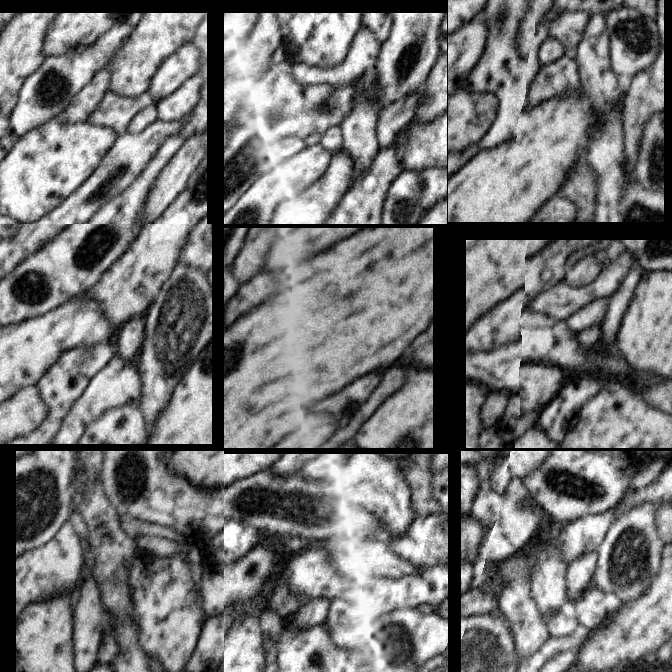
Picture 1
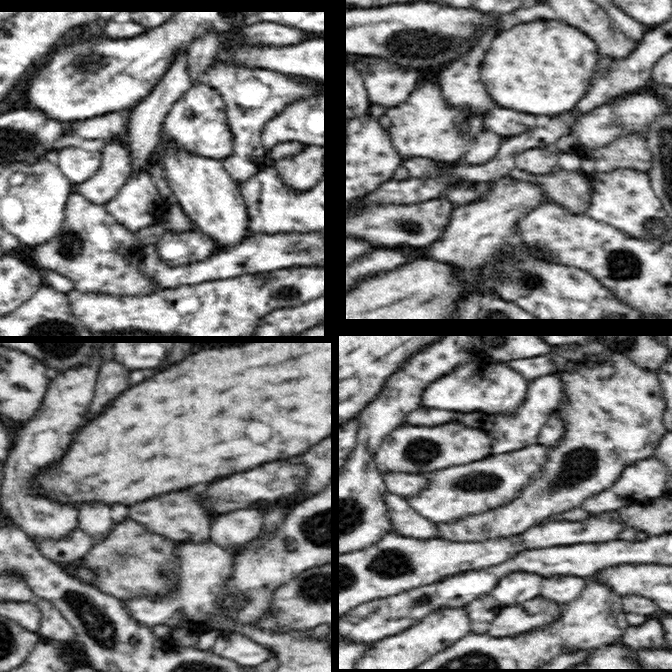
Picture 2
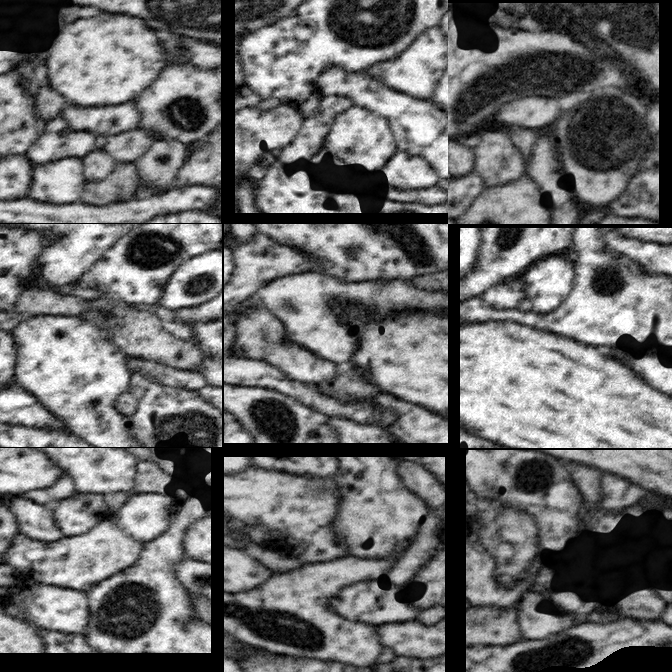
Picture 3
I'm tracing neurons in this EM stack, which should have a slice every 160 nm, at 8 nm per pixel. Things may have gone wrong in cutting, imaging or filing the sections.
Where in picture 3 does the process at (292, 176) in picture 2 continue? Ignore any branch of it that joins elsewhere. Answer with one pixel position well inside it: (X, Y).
(363, 139)

